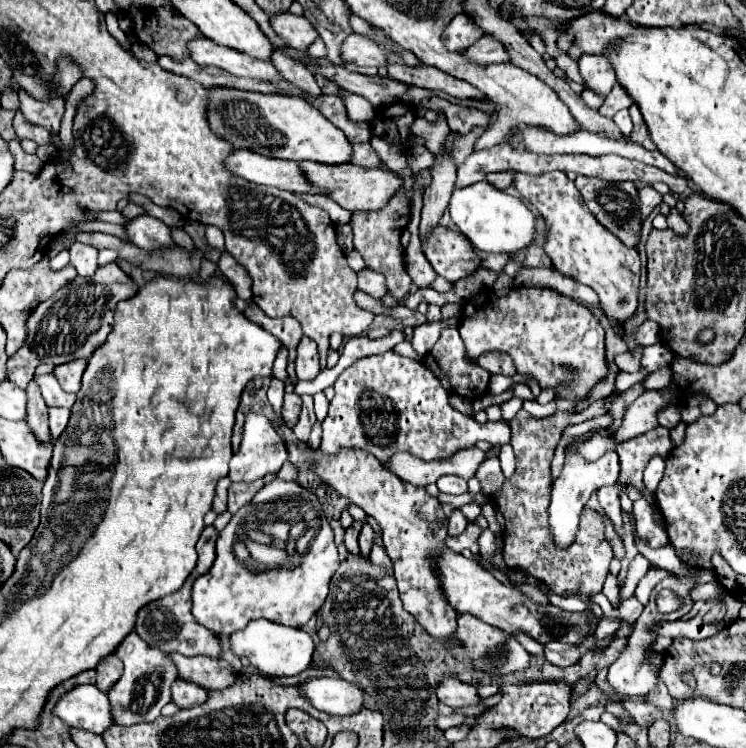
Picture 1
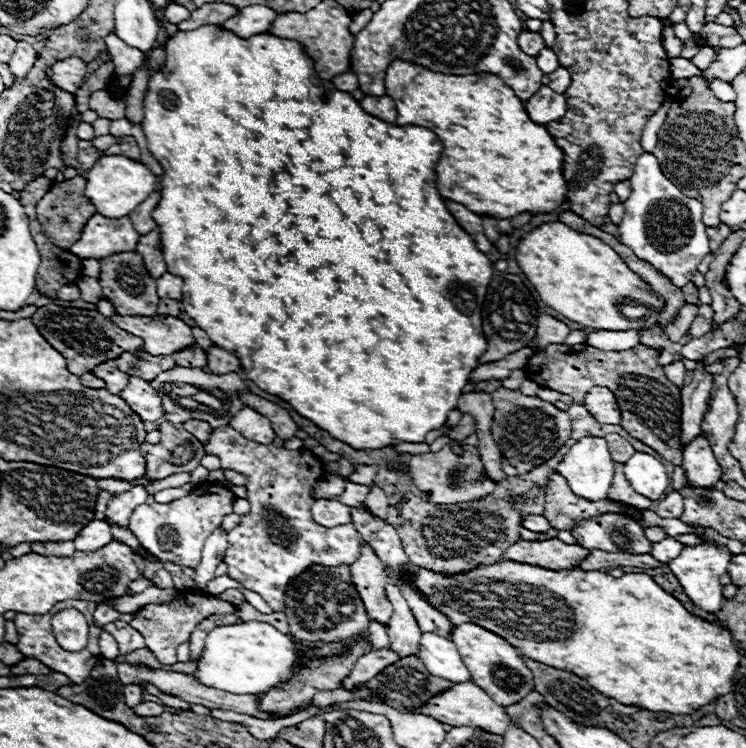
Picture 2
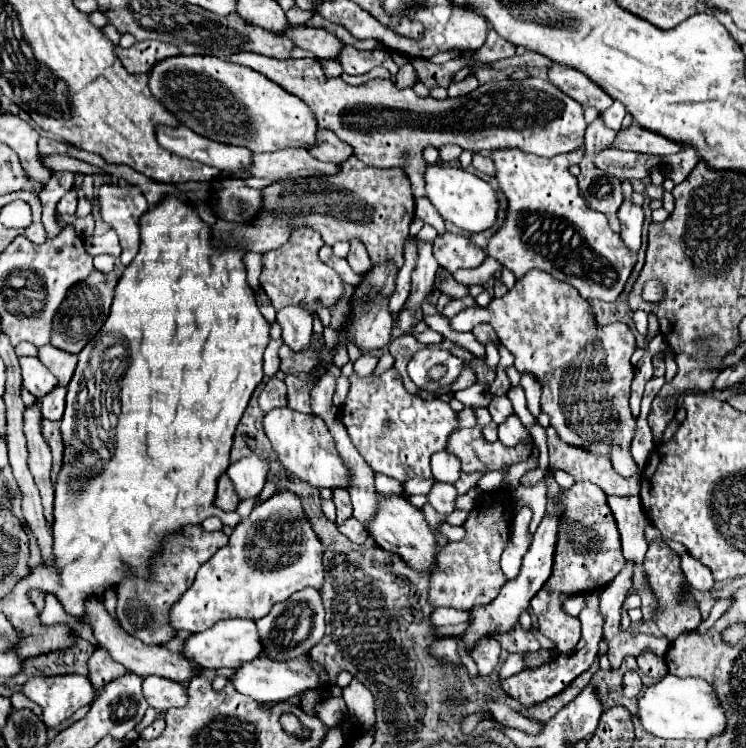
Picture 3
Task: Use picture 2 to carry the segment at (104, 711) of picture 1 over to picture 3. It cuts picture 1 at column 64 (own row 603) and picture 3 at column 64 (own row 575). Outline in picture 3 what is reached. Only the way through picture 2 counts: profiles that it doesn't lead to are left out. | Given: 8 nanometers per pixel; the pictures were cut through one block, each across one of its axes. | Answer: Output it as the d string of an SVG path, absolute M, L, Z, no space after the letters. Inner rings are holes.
M60 674L60 676L30 676L20 692L42 708L46 728L58 728L78 708L90 704L94 688L86 676Z

